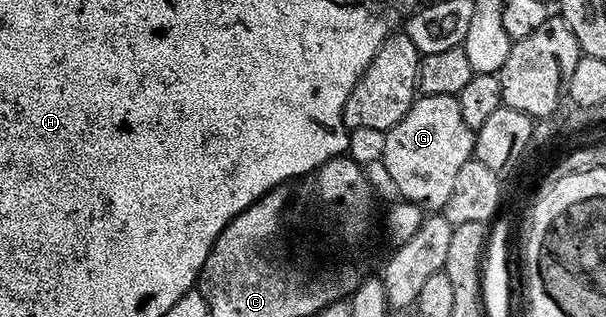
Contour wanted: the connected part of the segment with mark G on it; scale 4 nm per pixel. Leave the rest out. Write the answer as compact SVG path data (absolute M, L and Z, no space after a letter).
M454 96L418 97L411 112L407 112L405 119L394 130L388 131L384 138L383 161L387 172L391 172L391 180L395 180L398 195L406 203L420 206L422 211L444 211L451 200L451 192L455 192L455 180L459 180L459 172L463 172L465 165L474 161L477 149L475 132L467 128L467 120L463 120L460 101Z

